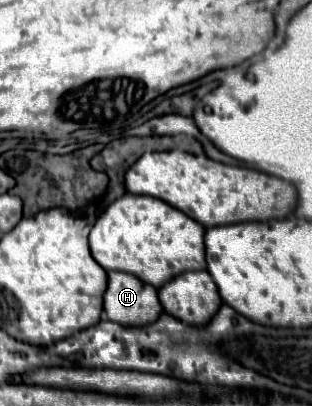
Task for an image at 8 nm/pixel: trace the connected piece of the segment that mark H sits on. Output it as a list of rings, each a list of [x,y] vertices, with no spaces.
[[[107,271],[103,311],[115,323],[151,323],[163,311],[157,289],[139,277],[123,271]]]

